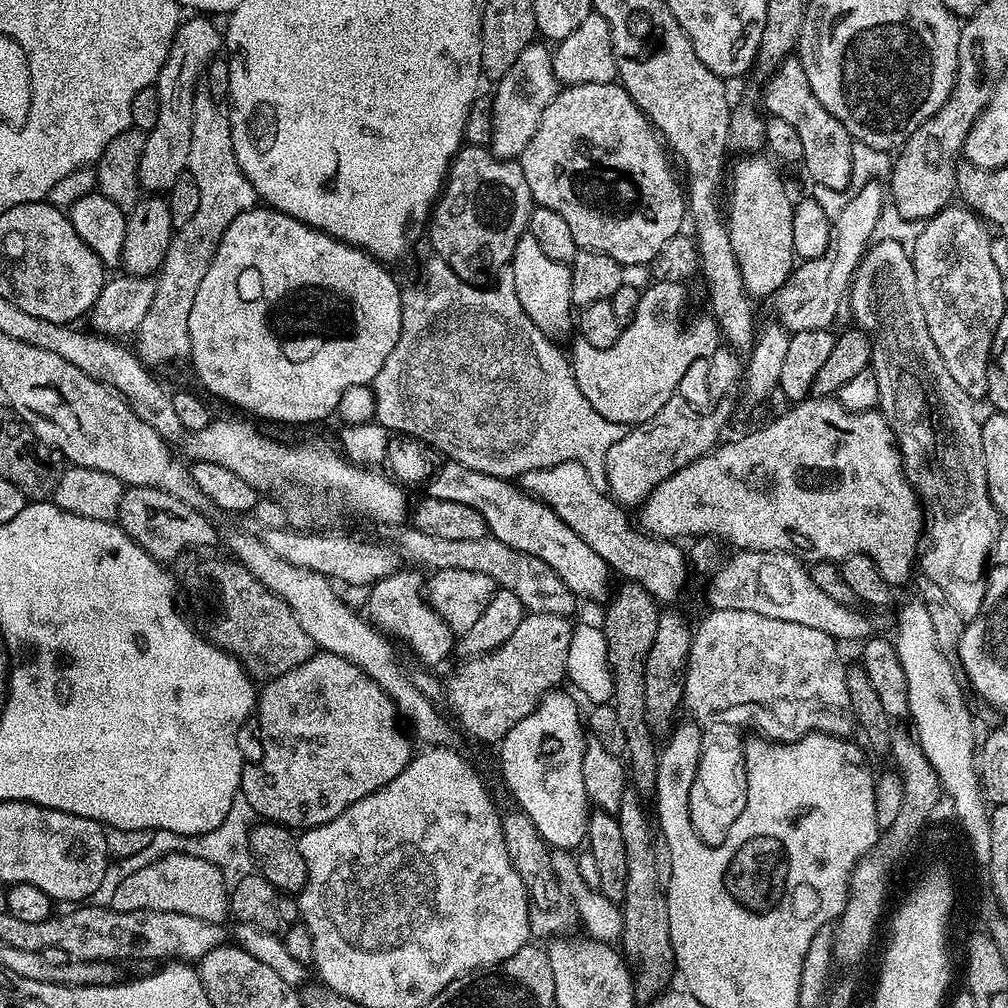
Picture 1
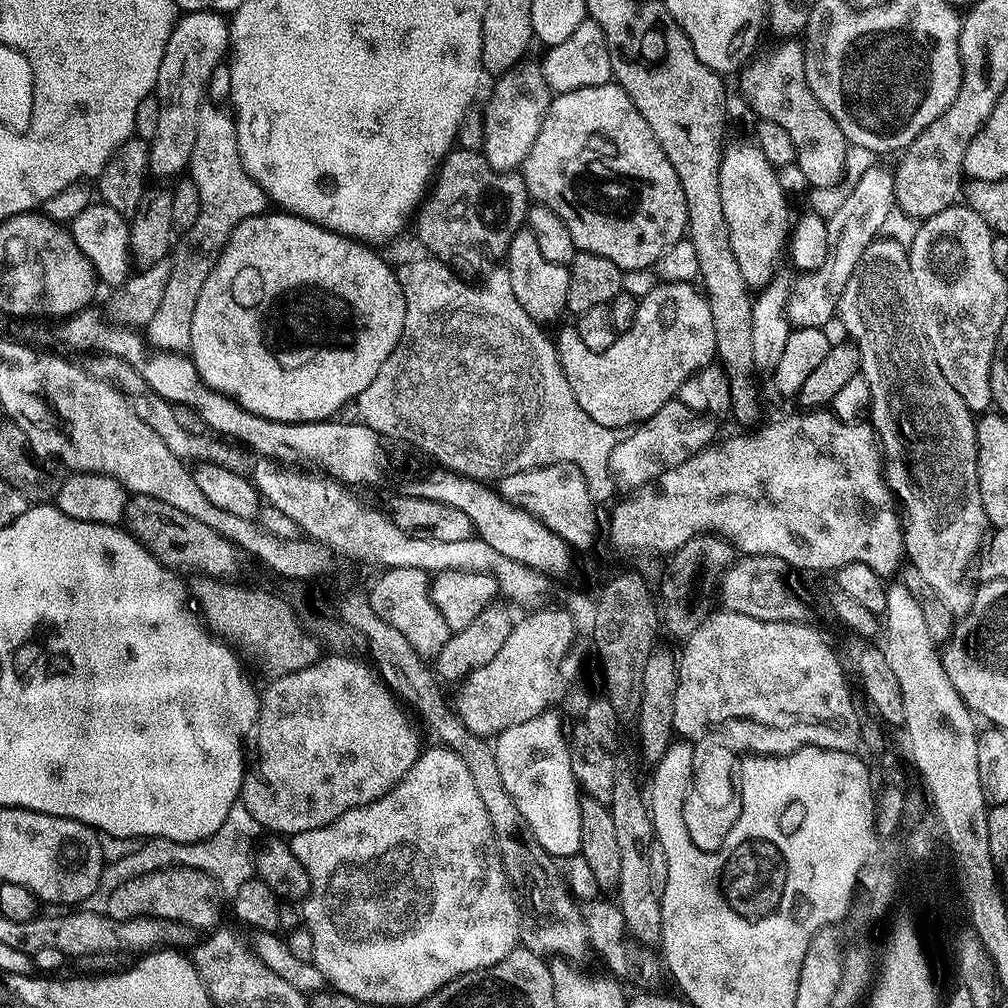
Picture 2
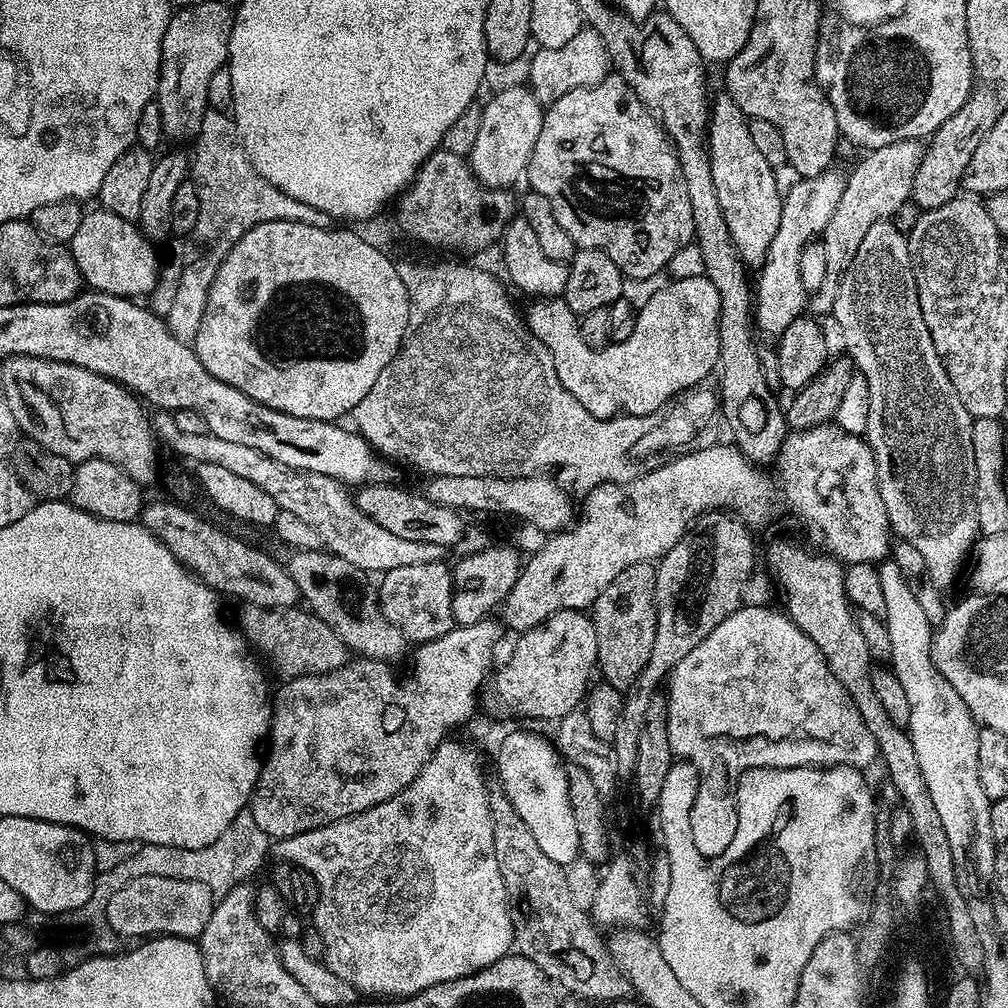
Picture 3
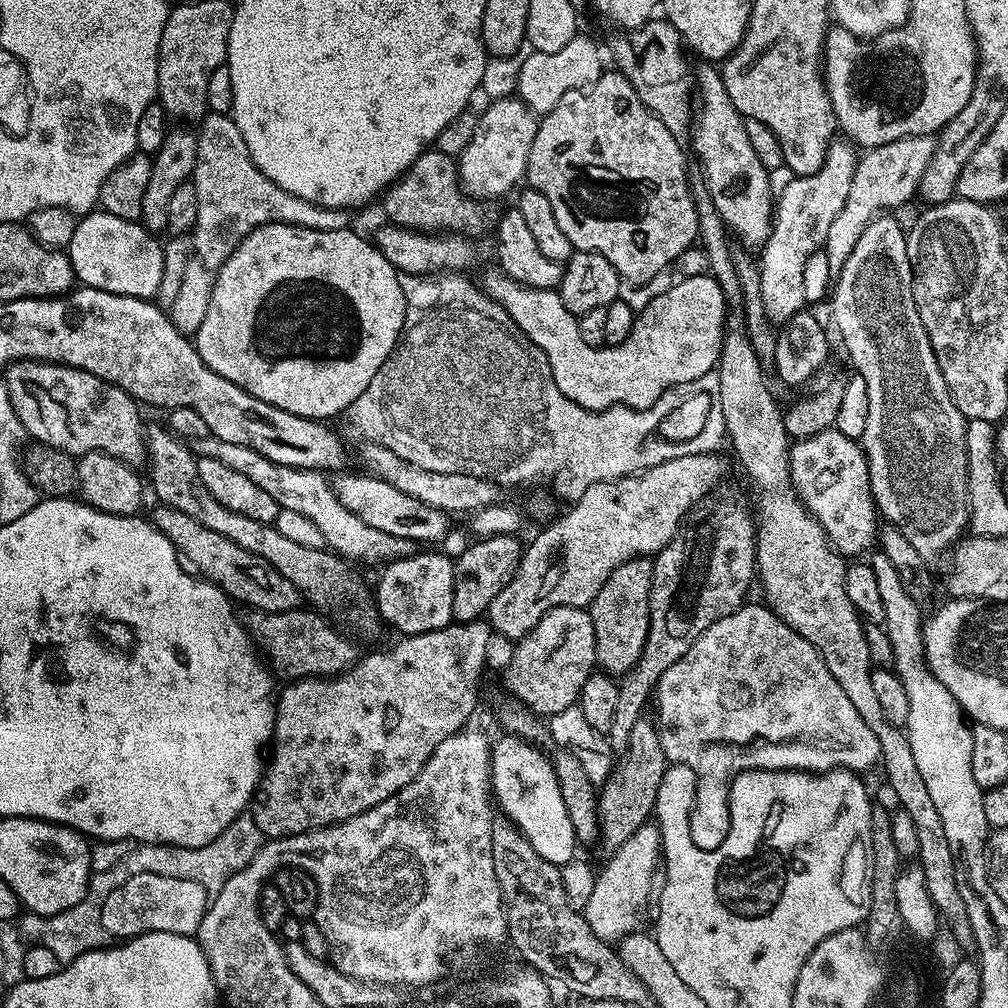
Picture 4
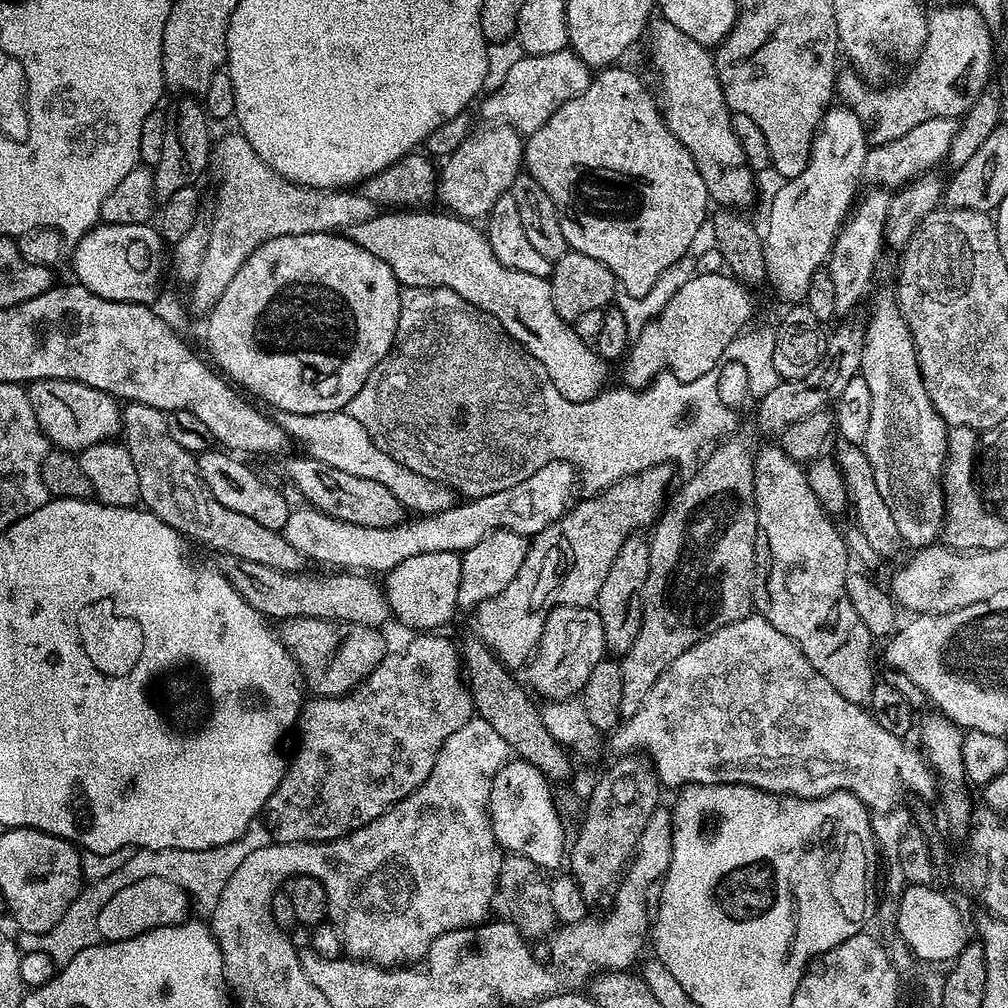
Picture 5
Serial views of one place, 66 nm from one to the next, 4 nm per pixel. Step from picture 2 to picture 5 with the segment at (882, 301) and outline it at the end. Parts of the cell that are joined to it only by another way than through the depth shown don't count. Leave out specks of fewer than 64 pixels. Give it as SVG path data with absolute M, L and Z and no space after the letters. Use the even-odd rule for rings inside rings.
M884 190L872 191L876 192L868 192L865 196L863 193L859 197L858 203L853 207L848 219L844 221L826 265L826 270L834 282L834 302L837 313L840 314L850 311L871 290L876 263L879 262L880 255L886 252L884 231L892 196ZM895 303L878 305L866 323L860 375L866 378L866 386L870 386L870 426L862 447L866 458L870 458L874 483L894 517L905 545L912 550L929 547L937 543L944 522L946 497L942 491L942 473L948 457L949 425L936 413L928 396L924 379L920 377L920 363L908 323Z

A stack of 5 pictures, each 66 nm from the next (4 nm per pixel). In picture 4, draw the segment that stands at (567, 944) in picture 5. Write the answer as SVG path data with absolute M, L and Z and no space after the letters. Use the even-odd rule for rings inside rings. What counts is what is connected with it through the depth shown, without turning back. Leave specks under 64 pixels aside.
M652 822L638 826L638 830L634 830L634 834L630 834L630 838L626 838L611 856L604 869L600 868L596 873L594 894L590 894L590 902L586 902L582 915L597 938L619 942L625 936L645 931L644 923L647 920L649 923L648 899L654 896L652 879L658 876L662 864L659 828Z

